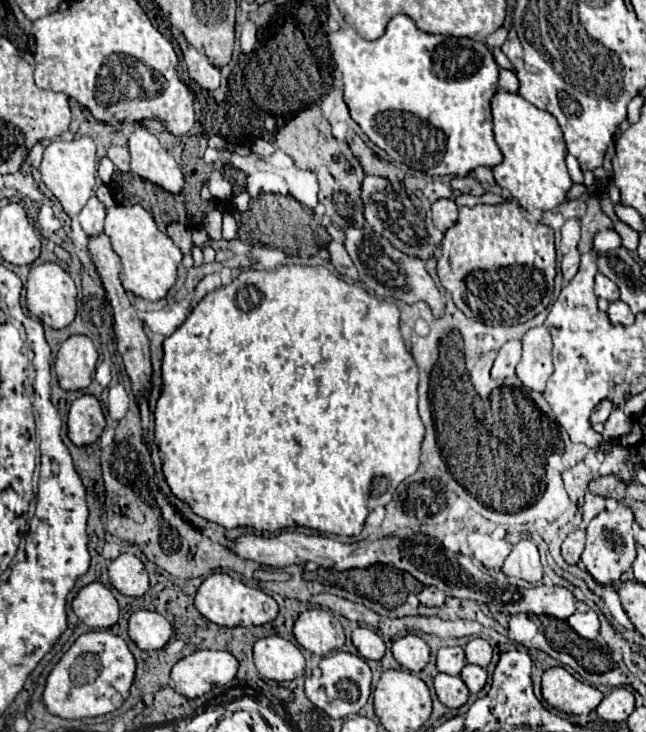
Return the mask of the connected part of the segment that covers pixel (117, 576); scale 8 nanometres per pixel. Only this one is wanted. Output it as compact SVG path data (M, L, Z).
M119 555L109 565L109 581L111 585L129 597L141 597L149 589L149 575L145 565L135 555Z

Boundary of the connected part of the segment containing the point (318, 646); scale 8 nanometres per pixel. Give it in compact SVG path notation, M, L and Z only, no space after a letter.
M307 609L299 615L293 627L297 643L311 653L327 655L345 645L345 633L339 619L327 609Z

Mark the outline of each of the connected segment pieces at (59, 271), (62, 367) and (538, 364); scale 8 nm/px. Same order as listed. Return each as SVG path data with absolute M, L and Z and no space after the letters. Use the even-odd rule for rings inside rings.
M57 263L35 265L27 277L27 309L53 329L67 327L75 319L77 287L71 275Z
M71 335L59 349L55 373L59 385L67 391L85 389L91 383L91 373L97 363L97 349L87 335Z
M543 325L533 327L523 335L523 357L517 365L517 377L525 387L543 393L551 373L553 365L549 329L545 329Z

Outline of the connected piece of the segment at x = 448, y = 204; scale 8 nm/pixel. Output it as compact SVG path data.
M437 199L433 203L431 215L433 215L435 227L445 233L457 221L457 205L455 205L453 199Z

